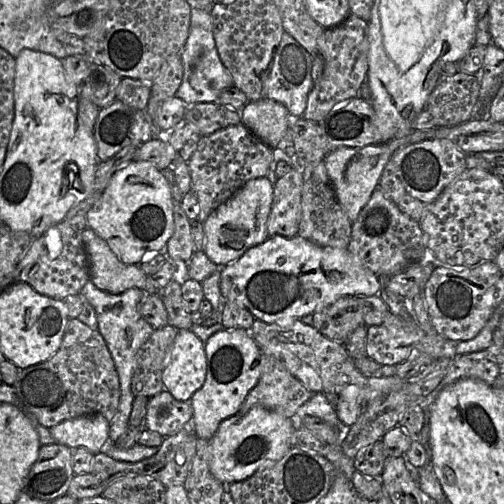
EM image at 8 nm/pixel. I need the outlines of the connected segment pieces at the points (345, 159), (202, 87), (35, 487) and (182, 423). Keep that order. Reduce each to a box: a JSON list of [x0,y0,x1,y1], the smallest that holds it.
[[324,128,436,223],[175,7,234,103],[24,444,73,501],[144,390,192,438]]

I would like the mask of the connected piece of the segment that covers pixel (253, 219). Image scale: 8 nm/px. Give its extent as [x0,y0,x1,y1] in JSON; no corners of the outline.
[203,176,274,266]

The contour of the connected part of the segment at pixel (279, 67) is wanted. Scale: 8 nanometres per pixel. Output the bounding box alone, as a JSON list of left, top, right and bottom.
[263,32,314,117]

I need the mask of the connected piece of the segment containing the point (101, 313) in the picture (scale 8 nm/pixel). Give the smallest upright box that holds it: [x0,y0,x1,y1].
[79,280,155,442]

